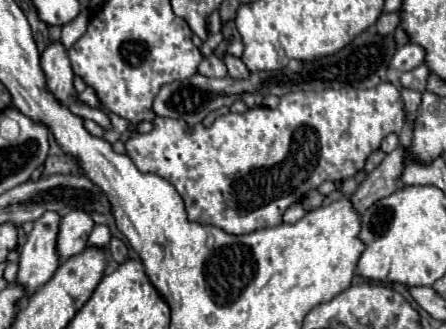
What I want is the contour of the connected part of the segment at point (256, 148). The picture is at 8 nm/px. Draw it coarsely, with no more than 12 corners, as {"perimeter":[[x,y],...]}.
{"perimeter":[[295,91],[127,155],[191,221],[283,223],[401,133],[401,91]]}

